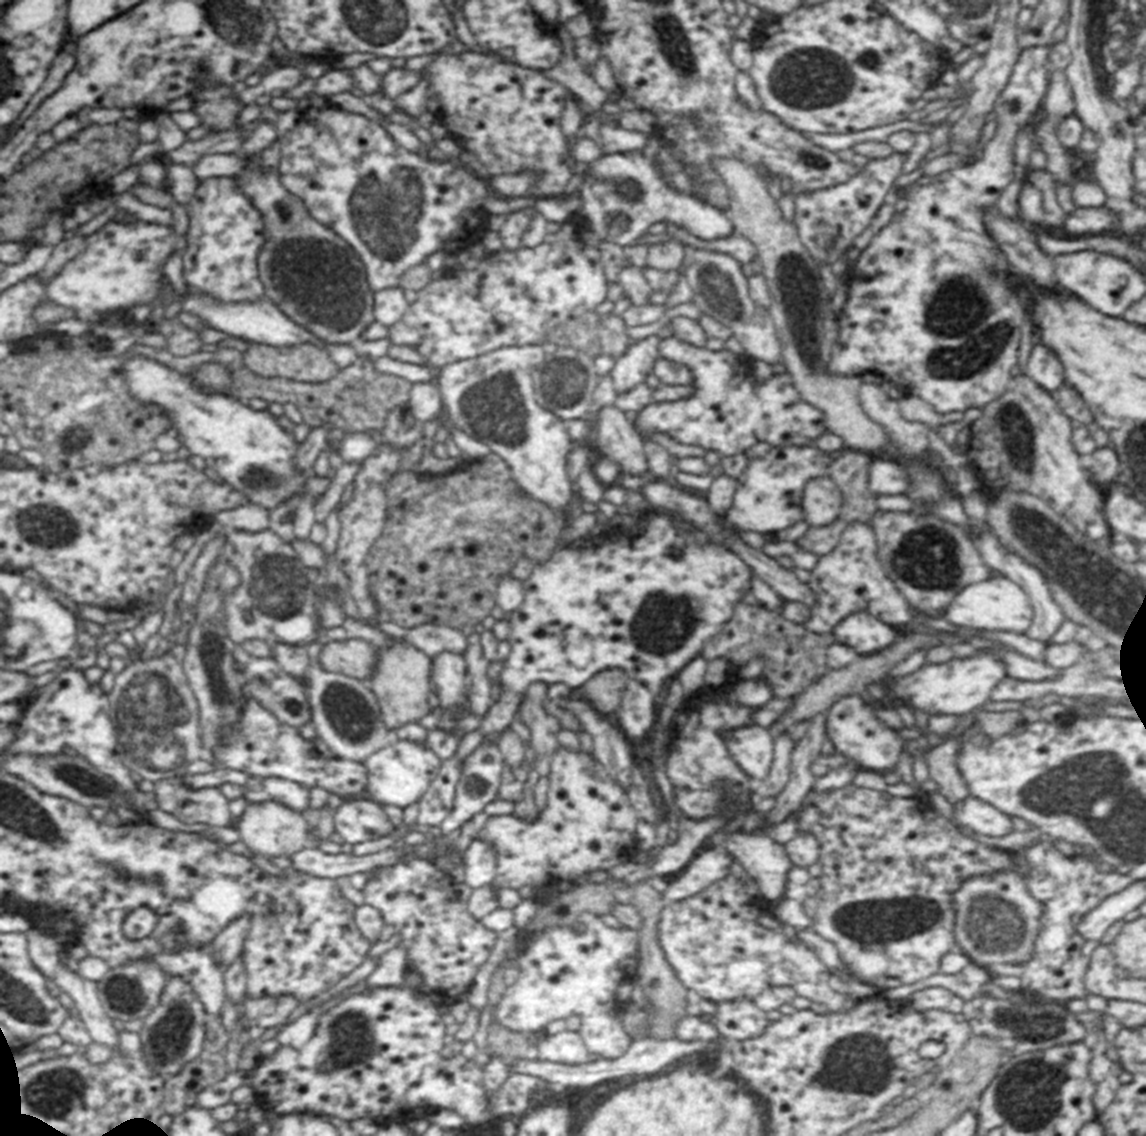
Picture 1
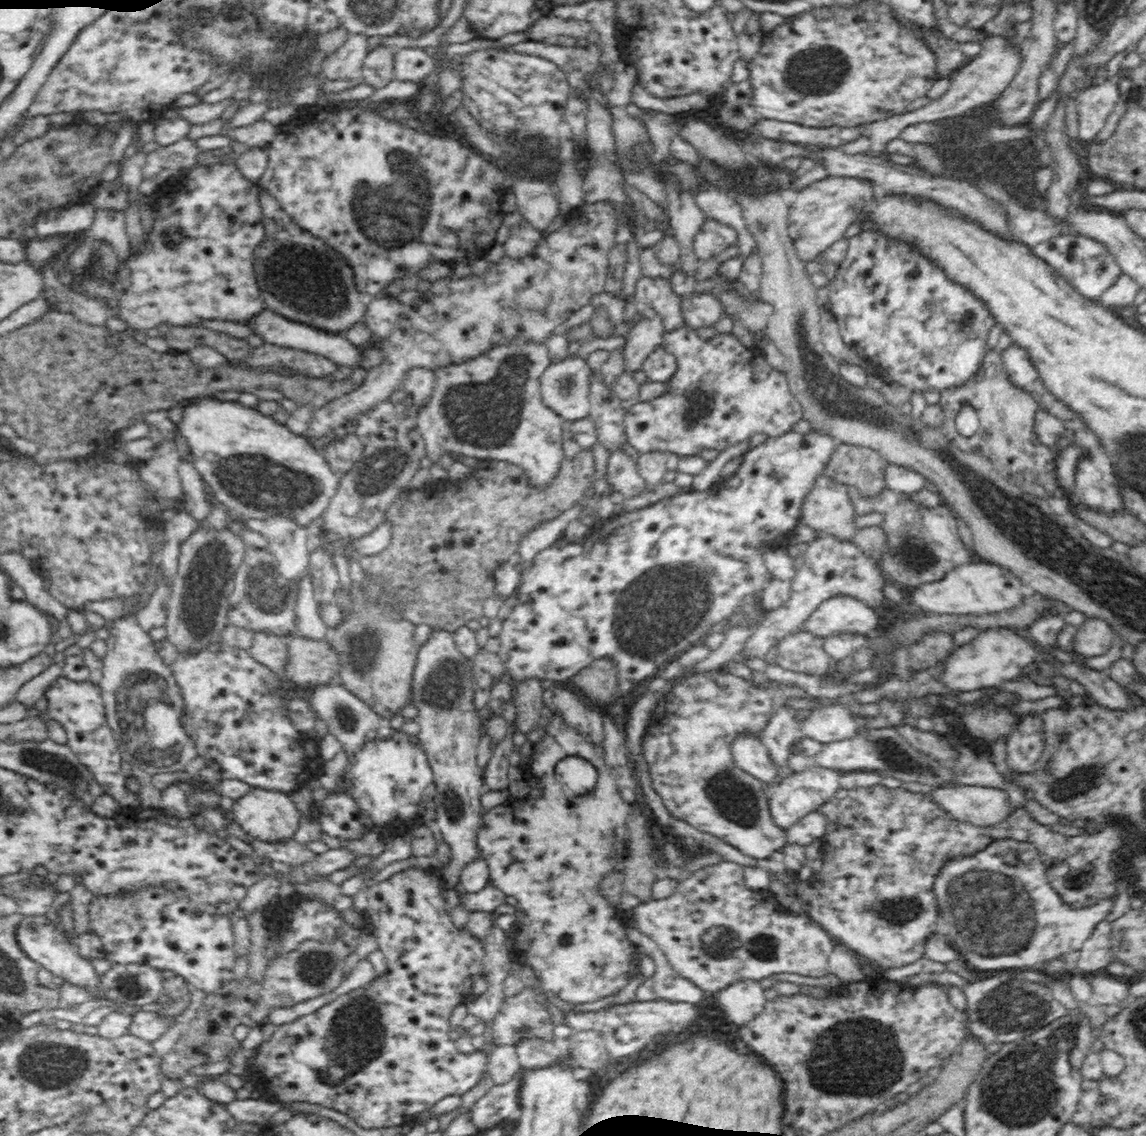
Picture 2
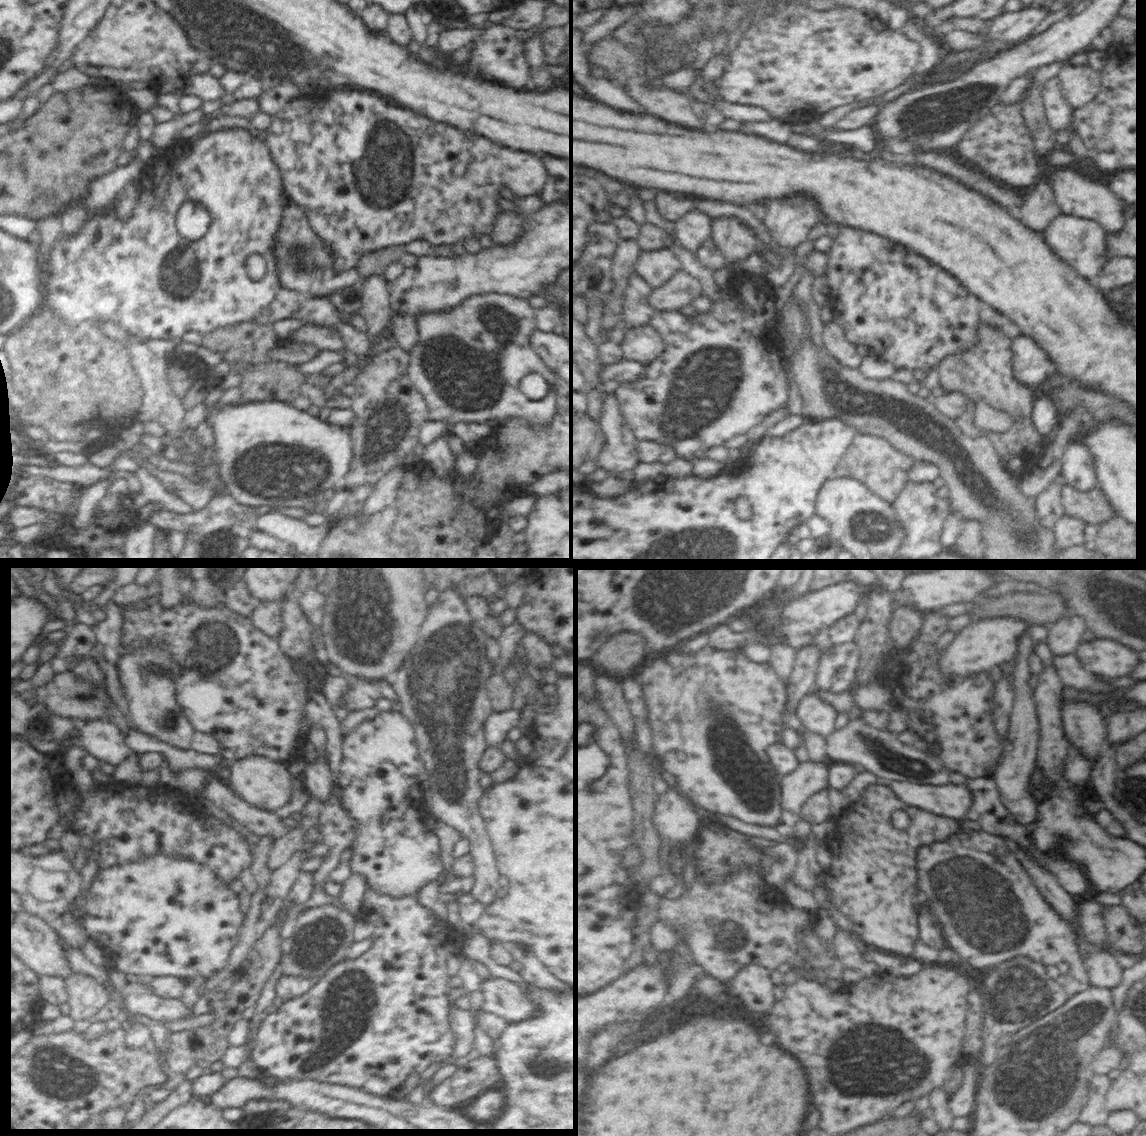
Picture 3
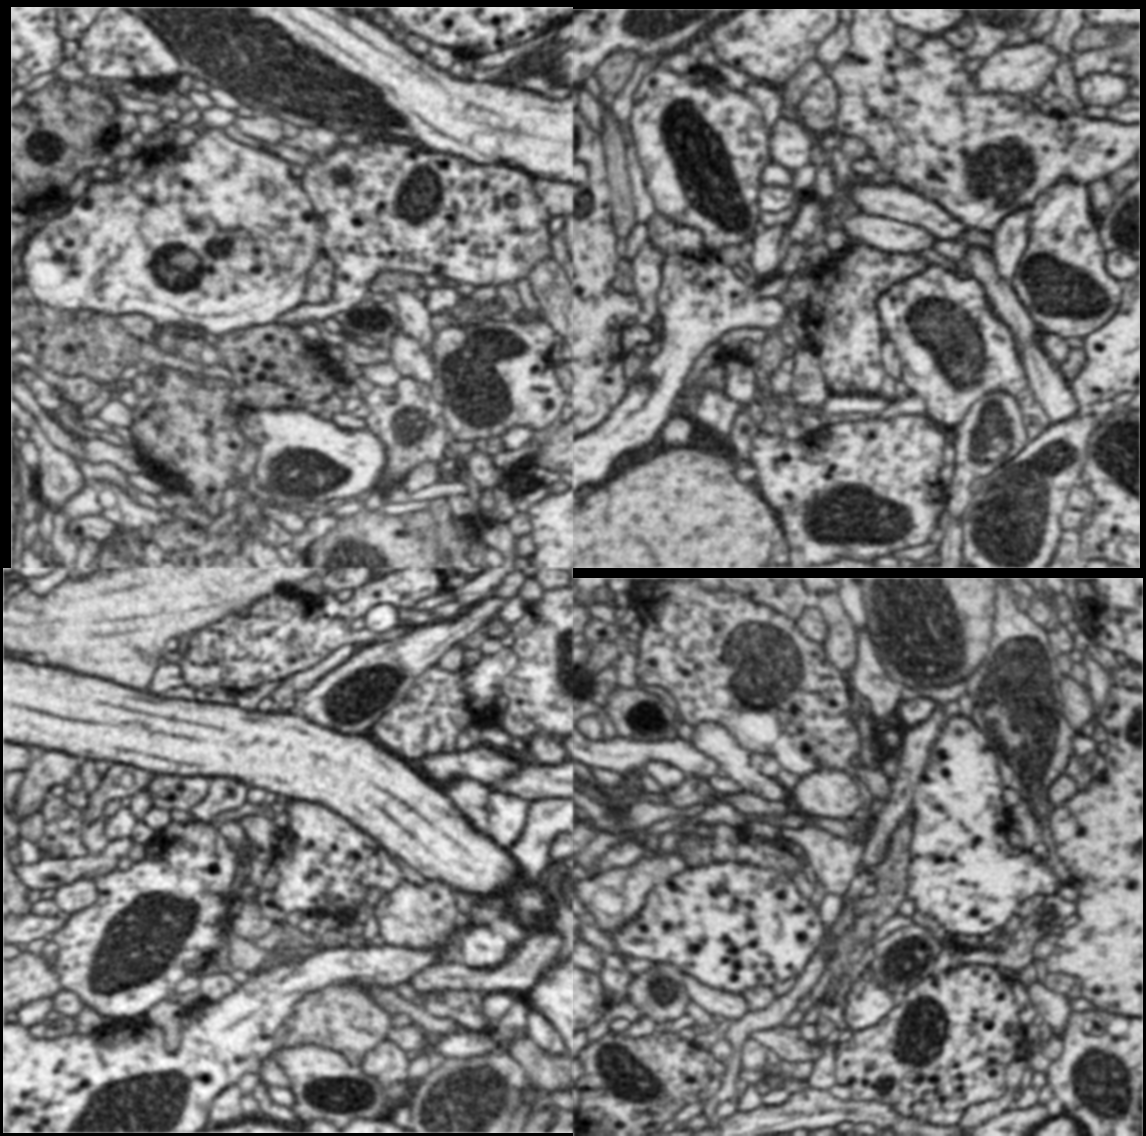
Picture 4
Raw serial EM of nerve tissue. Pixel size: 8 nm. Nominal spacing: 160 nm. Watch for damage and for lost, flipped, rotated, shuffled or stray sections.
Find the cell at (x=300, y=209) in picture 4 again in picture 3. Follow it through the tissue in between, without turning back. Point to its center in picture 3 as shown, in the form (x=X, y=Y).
(x=143, y=274)

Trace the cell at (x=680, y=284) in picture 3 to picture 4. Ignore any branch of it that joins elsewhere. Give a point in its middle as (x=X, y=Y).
(x=53, y=873)

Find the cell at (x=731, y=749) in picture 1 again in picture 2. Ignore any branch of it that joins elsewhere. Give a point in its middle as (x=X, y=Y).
(x=751, y=755)

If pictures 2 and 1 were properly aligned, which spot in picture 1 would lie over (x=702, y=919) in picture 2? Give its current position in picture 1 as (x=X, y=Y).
(x=700, y=923)

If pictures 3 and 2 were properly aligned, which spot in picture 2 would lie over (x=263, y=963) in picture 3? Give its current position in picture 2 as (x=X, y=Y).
(x=261, y=966)

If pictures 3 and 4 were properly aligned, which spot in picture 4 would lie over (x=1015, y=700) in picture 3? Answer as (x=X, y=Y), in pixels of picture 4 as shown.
(x=1030, y=146)

